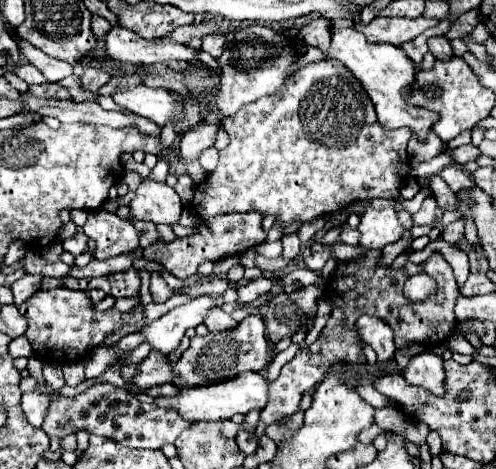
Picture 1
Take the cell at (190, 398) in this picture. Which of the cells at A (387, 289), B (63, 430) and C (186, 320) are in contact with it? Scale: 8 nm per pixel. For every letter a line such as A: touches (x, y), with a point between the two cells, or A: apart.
A: touches (267, 397)
B: touches (173, 410)
C: apart

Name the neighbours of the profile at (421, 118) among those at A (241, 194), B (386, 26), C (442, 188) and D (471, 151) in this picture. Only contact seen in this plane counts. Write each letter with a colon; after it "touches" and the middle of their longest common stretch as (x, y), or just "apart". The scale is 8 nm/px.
A: touches (370, 99)
B: touches (374, 43)
C: apart
D: apart

